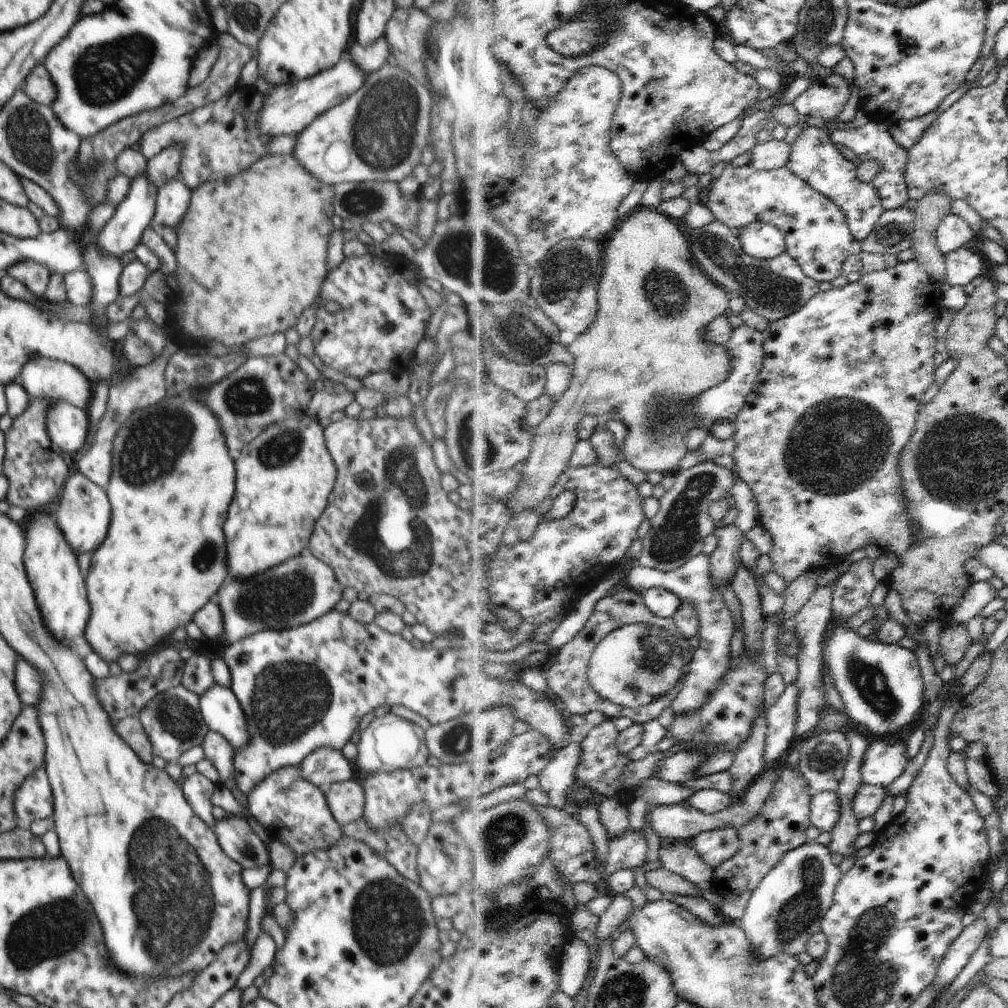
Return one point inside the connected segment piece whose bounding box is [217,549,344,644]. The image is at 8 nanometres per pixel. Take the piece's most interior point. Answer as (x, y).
(302, 589)

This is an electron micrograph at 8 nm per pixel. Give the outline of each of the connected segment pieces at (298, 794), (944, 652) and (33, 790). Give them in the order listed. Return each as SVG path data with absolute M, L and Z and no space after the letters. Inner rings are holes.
M287 766L275 770L256 784L246 796L248 814L274 838L288 846L297 856L305 855L312 850L328 850L342 838L343 830L334 820L326 802L325 794L308 780L302 778L300 768Z
M956 624L956 626L946 627L939 639L939 648L945 666L956 666L968 650L971 649L972 639L966 631L965 624Z
M44 768L36 770L18 786L14 794L14 814L24 826L54 814L54 798Z

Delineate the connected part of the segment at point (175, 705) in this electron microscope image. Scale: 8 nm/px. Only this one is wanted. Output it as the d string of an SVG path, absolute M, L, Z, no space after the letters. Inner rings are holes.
M182 684L154 696L142 708L139 718L148 740L152 742L153 756L163 758L168 763L178 762L184 752L193 746L200 746L210 730L202 720L199 697Z

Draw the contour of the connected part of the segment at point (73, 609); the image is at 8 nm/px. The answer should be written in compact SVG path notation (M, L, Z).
M36 514L25 532L26 548L23 554L27 578L36 594L36 604L44 618L44 626L62 642L62 646L73 646L82 640L91 613L86 582L81 574L76 550L66 542L62 530L56 524L54 514Z

